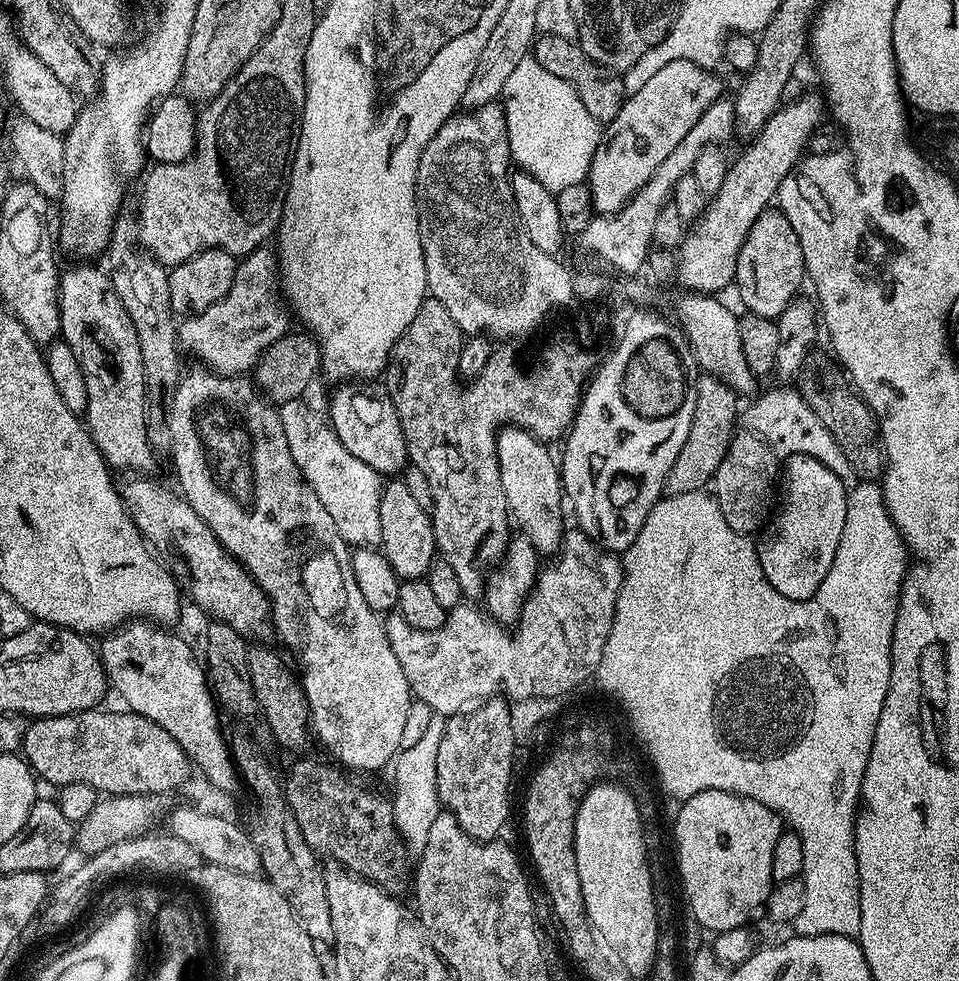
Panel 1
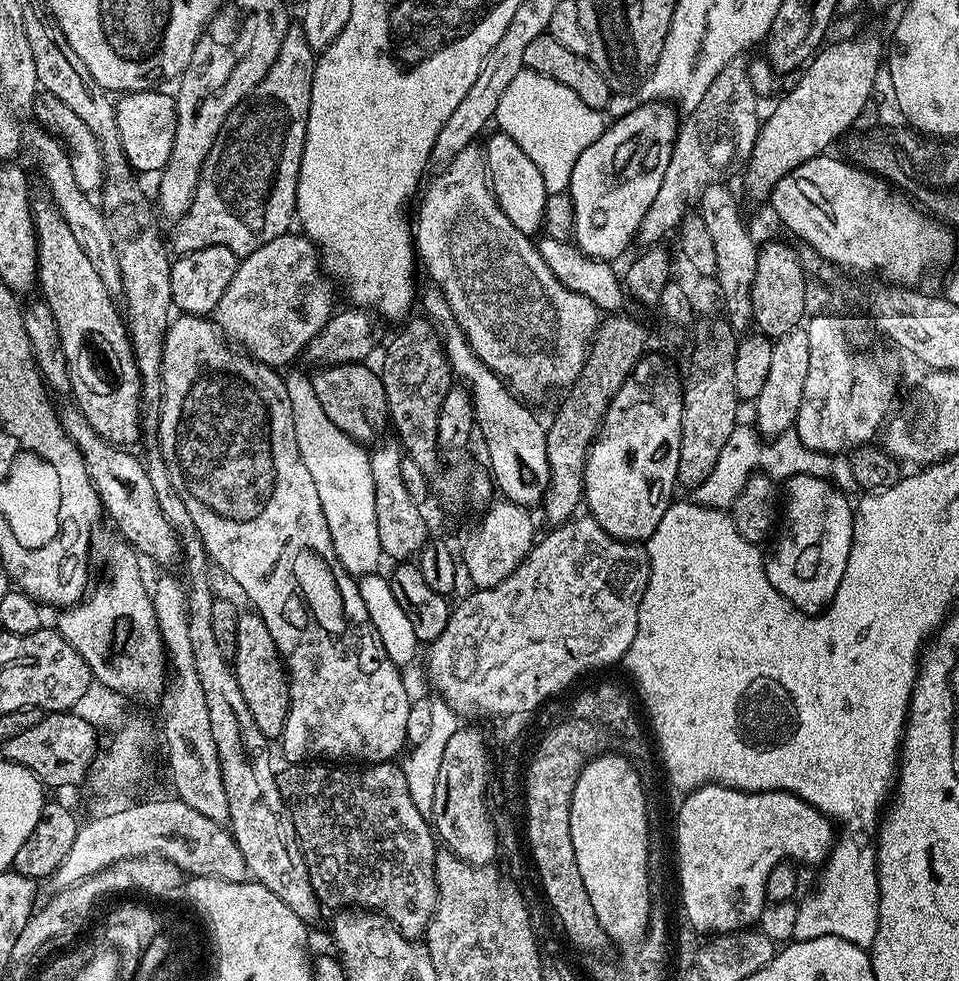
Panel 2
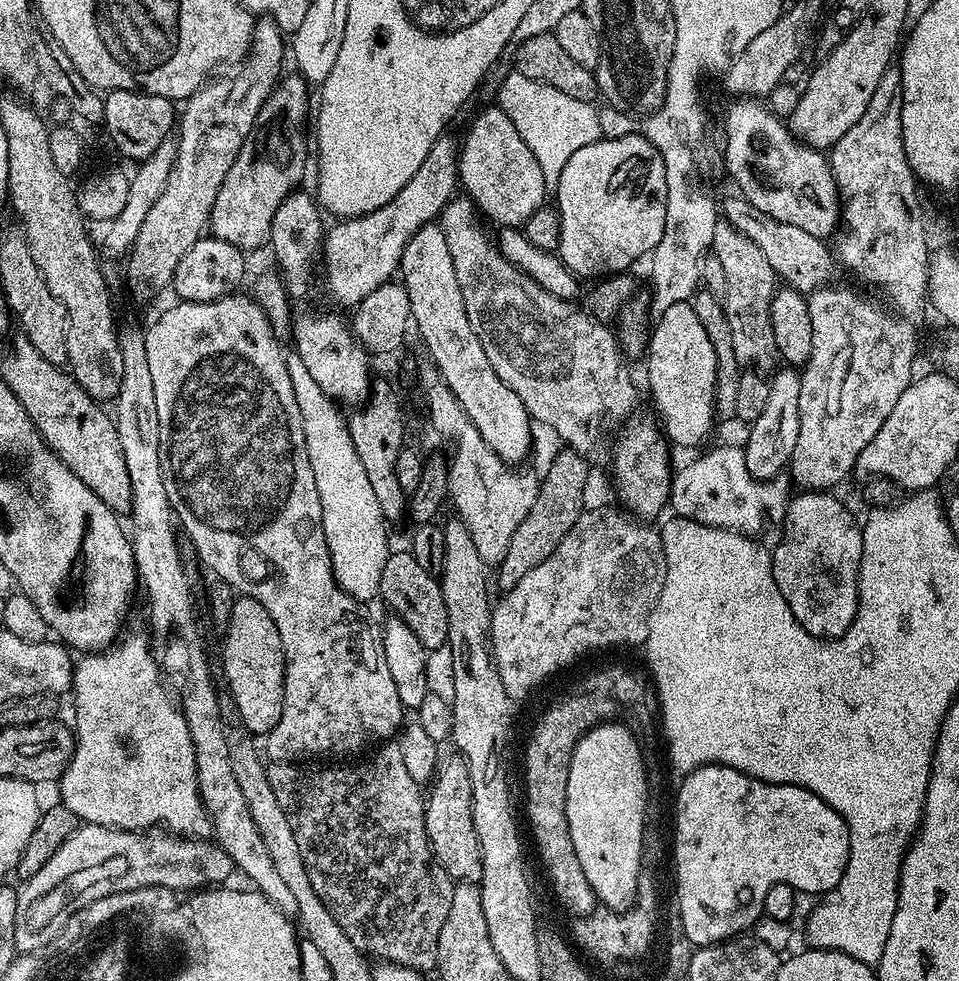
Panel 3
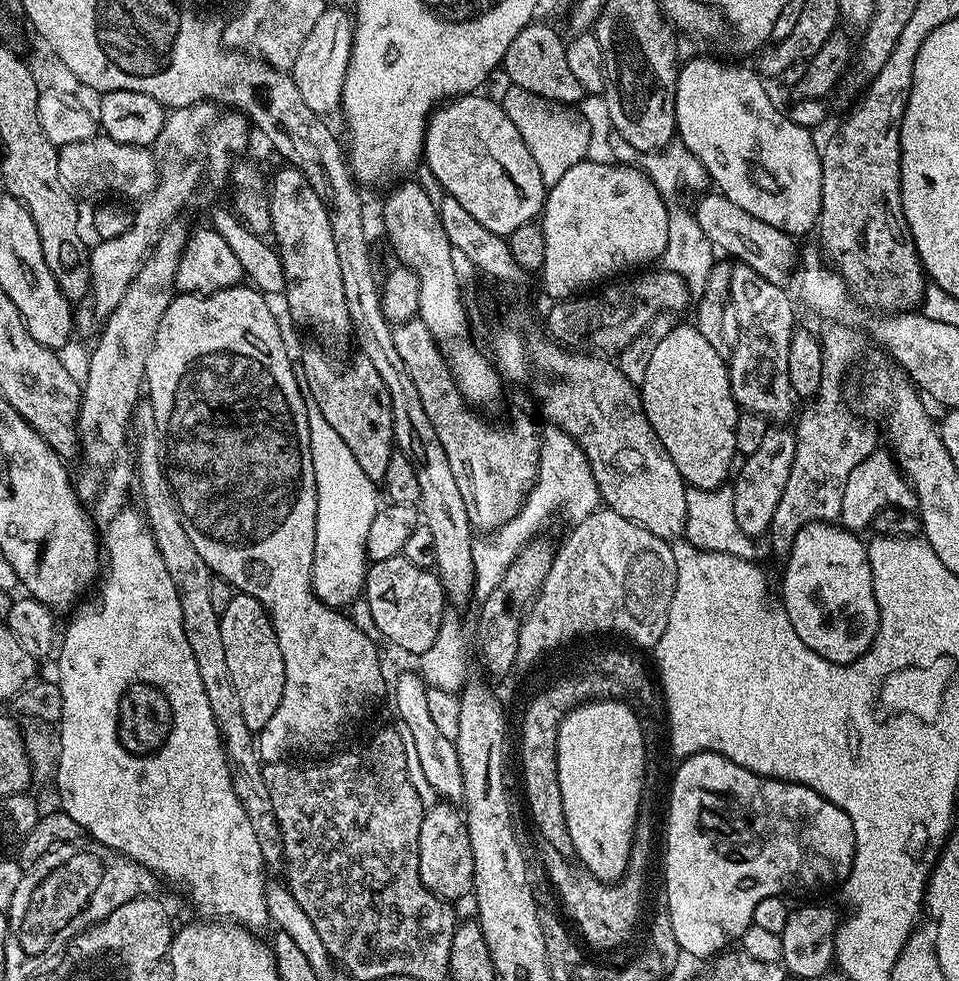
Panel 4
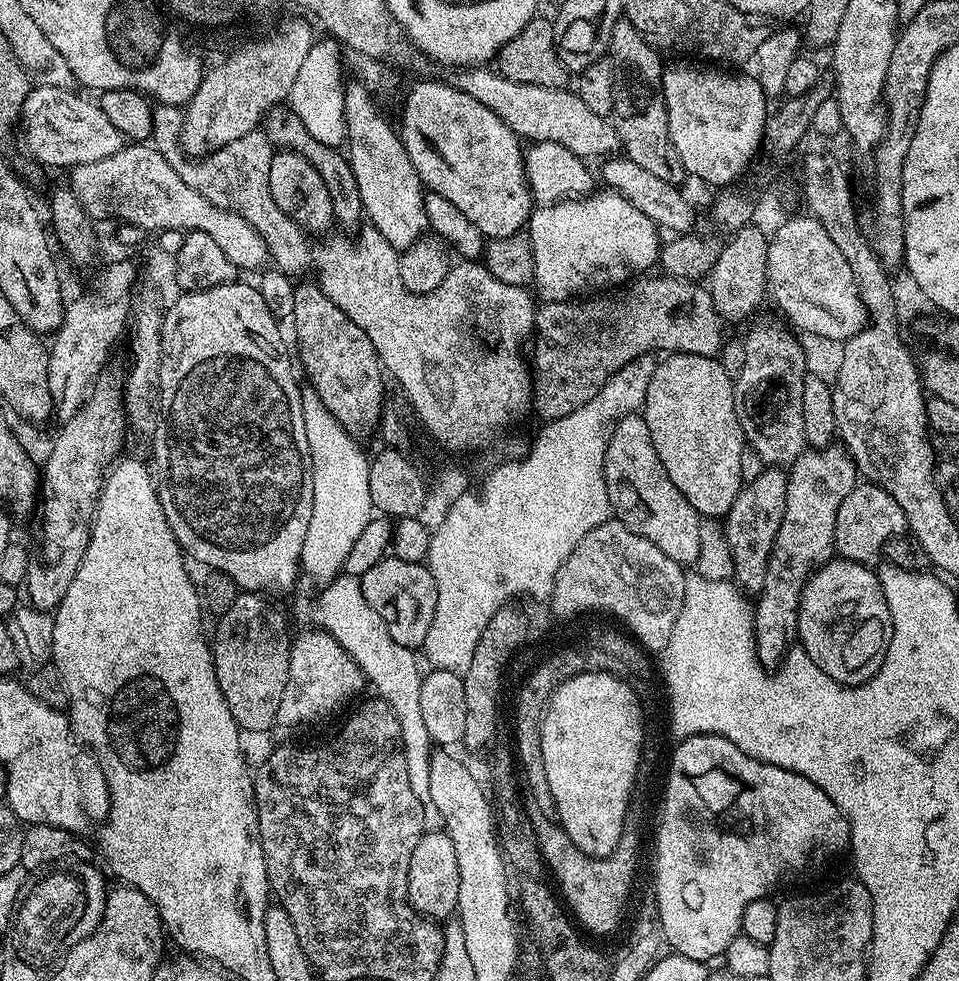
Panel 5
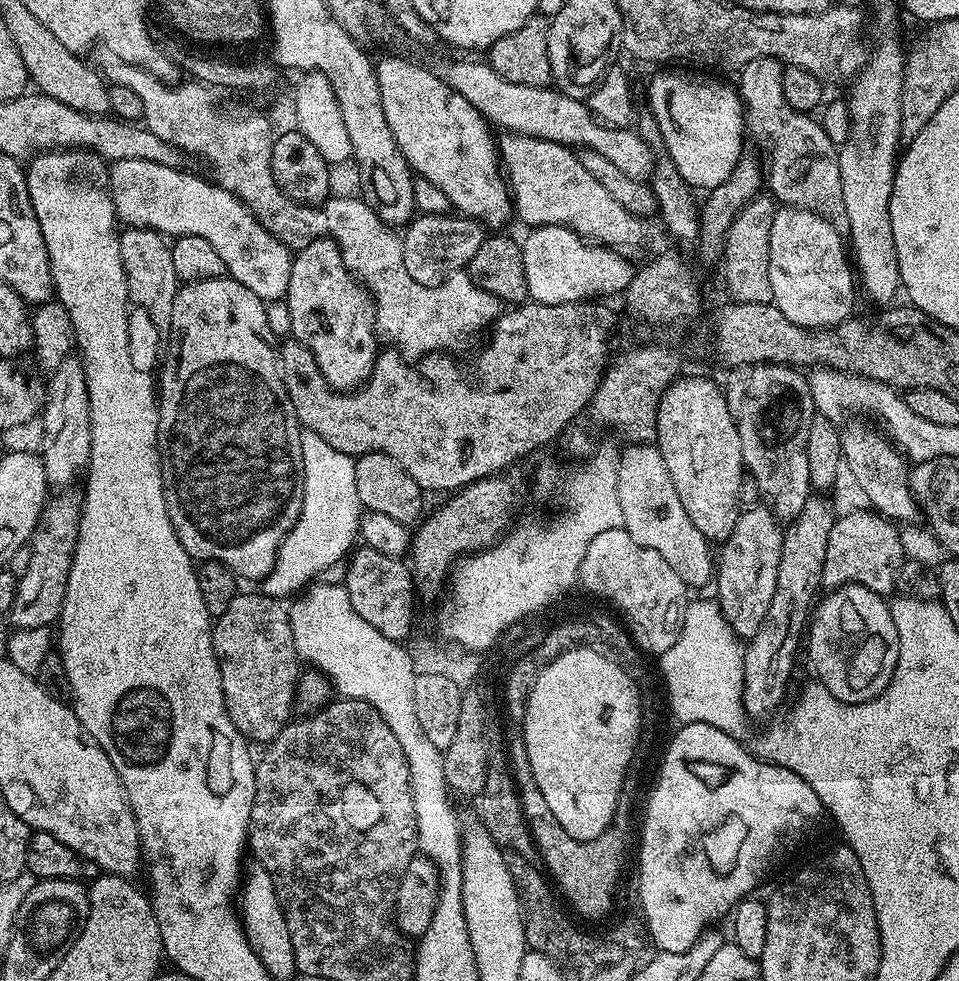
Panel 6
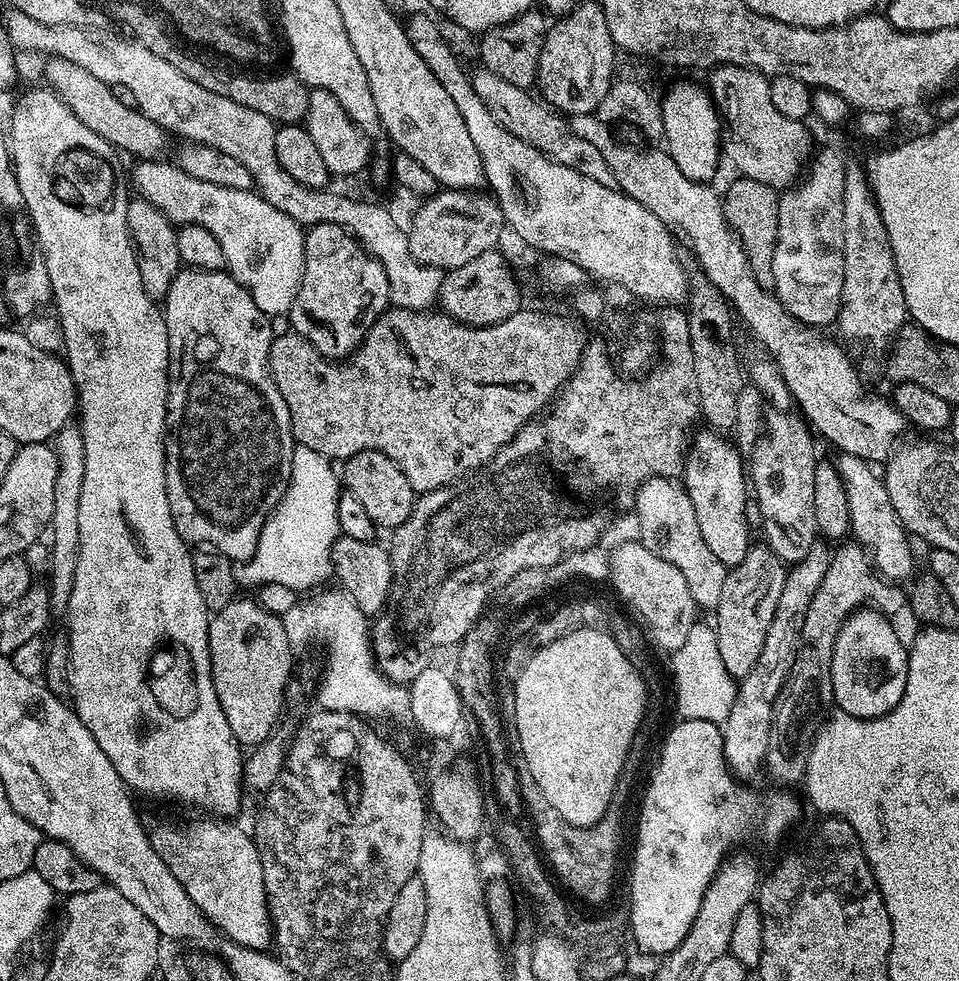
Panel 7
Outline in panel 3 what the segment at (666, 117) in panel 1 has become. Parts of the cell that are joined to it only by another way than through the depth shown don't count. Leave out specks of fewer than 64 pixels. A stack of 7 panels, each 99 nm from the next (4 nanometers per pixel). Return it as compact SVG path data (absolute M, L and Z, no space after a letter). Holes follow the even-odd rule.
M642 134L609 136L595 140L590 146L582 146L582 150L574 150L574 155L570 158L570 162L566 162L566 167L562 170L562 178L558 178L558 186L554 189L554 196L556 196L554 207L560 214L560 225L562 226L558 255L560 261L578 278L585 278L584 276L600 278L605 274L627 273L629 271L628 267L635 260L640 260L643 256L645 259L656 249L658 242L662 242L662 230L666 230L666 198L668 197L668 191L666 190L666 166L662 162L662 154Z

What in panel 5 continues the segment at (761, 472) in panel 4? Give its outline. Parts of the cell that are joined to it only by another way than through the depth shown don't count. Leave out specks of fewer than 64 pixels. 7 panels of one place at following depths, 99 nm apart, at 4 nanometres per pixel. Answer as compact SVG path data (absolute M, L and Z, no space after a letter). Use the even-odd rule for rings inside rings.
M772 466L765 467L754 482L741 487L738 498L734 498L734 506L730 506L723 521L724 536L734 562L732 575L745 593L758 594L764 585L766 562L772 553L774 538L778 534L778 526L782 526L782 514L786 510L787 485L788 477L783 471Z

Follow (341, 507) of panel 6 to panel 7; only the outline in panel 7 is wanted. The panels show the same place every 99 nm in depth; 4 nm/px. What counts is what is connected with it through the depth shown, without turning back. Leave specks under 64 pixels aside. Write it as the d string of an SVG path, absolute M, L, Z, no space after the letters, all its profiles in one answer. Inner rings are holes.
M296 444L292 449L292 473L288 475L288 487L275 510L268 515L262 526L258 546L249 560L237 563L234 567L234 578L241 589L259 590L263 584L290 586L298 594L319 589L329 583L333 575L332 546L340 535L338 526L338 498L342 491L342 480L334 469L333 461L328 457Z

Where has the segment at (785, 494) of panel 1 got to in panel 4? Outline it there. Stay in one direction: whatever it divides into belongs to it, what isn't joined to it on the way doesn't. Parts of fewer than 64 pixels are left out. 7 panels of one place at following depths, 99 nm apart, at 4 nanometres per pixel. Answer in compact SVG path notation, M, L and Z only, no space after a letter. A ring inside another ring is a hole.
M817 522L802 526L794 538L794 546L788 551L784 564L784 577L780 580L780 596L784 613L794 626L794 634L822 658L835 664L849 664L868 649L876 631L880 629L880 611L874 598L874 586L870 574L868 545L857 535L836 522Z

